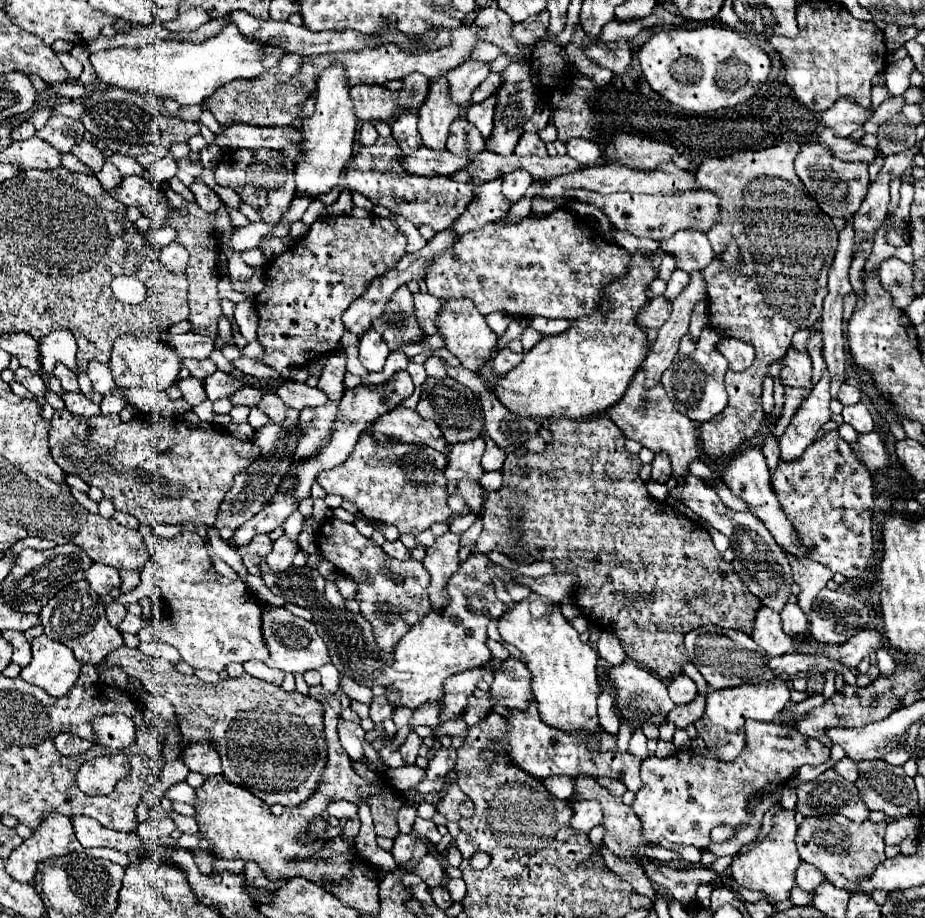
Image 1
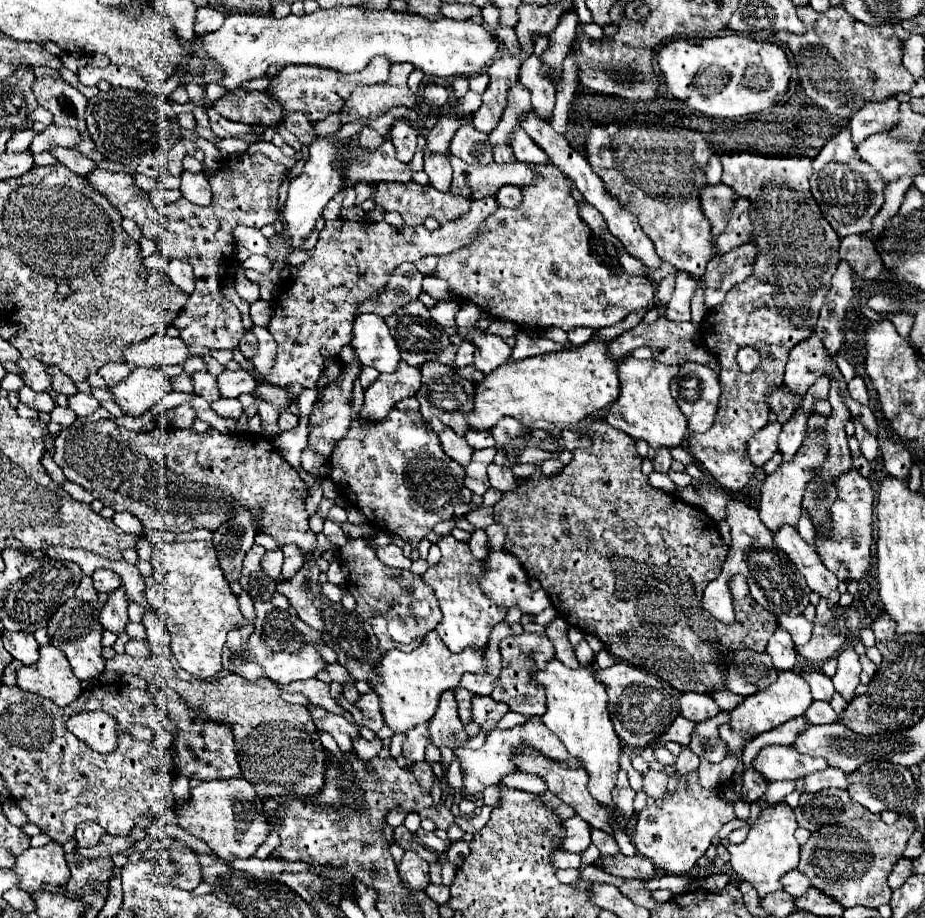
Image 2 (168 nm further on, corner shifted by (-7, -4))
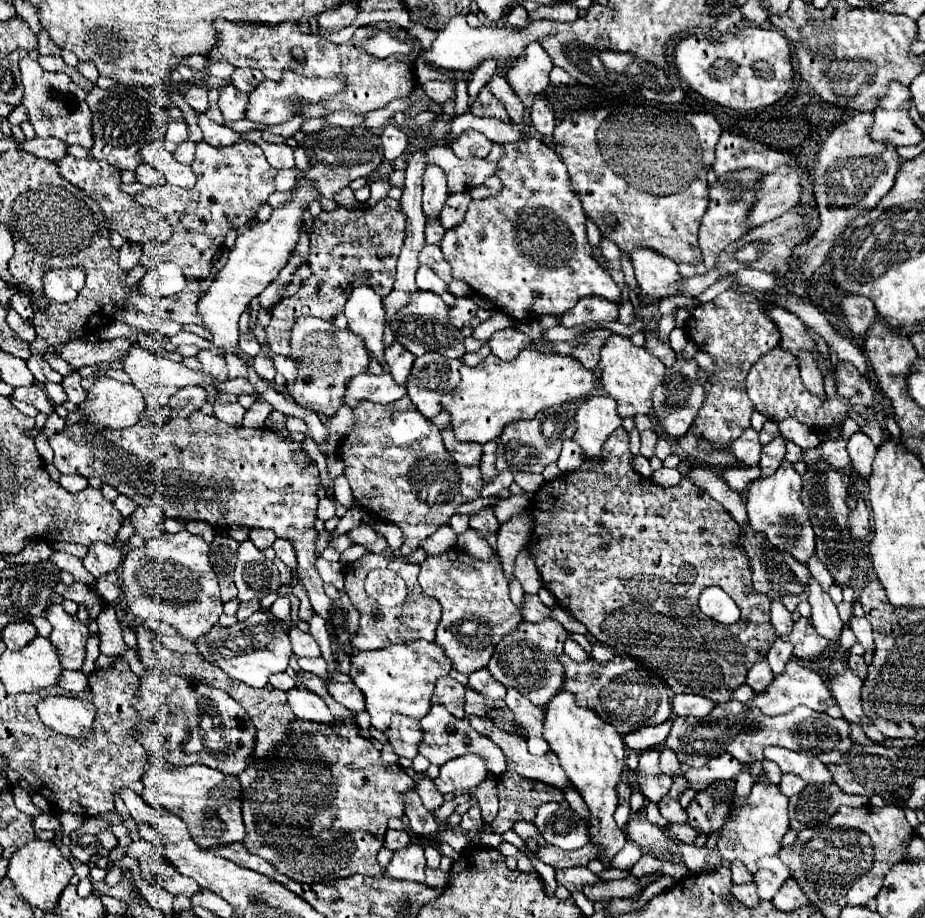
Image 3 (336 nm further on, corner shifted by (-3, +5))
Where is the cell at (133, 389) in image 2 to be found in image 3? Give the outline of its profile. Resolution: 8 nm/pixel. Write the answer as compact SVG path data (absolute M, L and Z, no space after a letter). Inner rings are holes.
M110 377L96 379L86 399L78 403L82 421L100 431L136 425L144 407L144 399L134 385L124 385Z

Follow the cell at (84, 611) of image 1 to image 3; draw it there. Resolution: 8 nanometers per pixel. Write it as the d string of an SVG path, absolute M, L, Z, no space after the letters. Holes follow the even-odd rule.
M50 605L46 609L46 619L52 623L50 643L58 647L56 651L62 669L80 669L88 641L88 627L68 615L62 605Z

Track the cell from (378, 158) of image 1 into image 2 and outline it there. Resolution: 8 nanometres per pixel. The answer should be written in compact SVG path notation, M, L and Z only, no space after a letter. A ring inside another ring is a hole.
M376 182L376 184L372 184L372 190L374 190L372 200L376 202L376 206L380 206L384 212L398 212L408 226L424 224L426 218L434 218L440 224L454 222L454 220L462 218L470 210L470 200L468 198L454 196L450 192L440 192L440 190L432 188L431 185L421 185L416 182L410 182L410 184Z

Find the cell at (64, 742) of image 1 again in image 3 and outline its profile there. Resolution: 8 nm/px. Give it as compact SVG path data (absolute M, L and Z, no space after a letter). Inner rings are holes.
M44 697L38 701L38 715L46 727L68 737L82 737L92 731L94 705L74 697Z

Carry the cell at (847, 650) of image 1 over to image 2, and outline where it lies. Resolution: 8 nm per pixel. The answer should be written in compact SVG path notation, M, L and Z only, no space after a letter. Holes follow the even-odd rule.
M846 648L838 654L838 670L832 678L834 688L850 702L854 696L854 688L860 684L860 658L854 648Z

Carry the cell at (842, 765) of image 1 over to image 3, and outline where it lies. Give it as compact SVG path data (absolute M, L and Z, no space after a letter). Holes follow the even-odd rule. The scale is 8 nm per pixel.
M782 775L778 787L780 787L780 791L782 791L786 797L790 797L790 795L800 793L800 791L804 789L804 783L802 783L802 779L798 779L796 775Z

